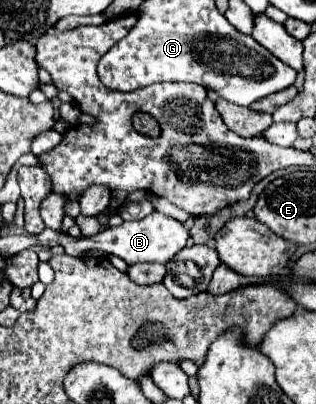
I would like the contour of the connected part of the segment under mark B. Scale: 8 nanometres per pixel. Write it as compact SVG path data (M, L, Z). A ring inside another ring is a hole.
M153 211L151 215L147 215L141 221L125 221L123 225L107 227L107 229L103 229L101 233L97 233L93 237L79 237L79 239L75 239L71 235L61 235L61 233L45 227L39 233L37 241L41 245L63 245L65 253L75 255L75 257L81 251L85 251L85 249L101 249L105 253L121 257L127 265L135 265L135 263L161 263L161 265L165 265L167 261L171 261L187 245L189 233L187 233L187 229L179 221L175 221L175 219L171 219L171 217L163 215L163 213Z

